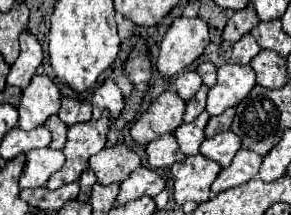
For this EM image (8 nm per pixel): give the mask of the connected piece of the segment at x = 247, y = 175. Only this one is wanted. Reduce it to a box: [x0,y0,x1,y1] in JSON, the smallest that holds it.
[211,148,263,194]

